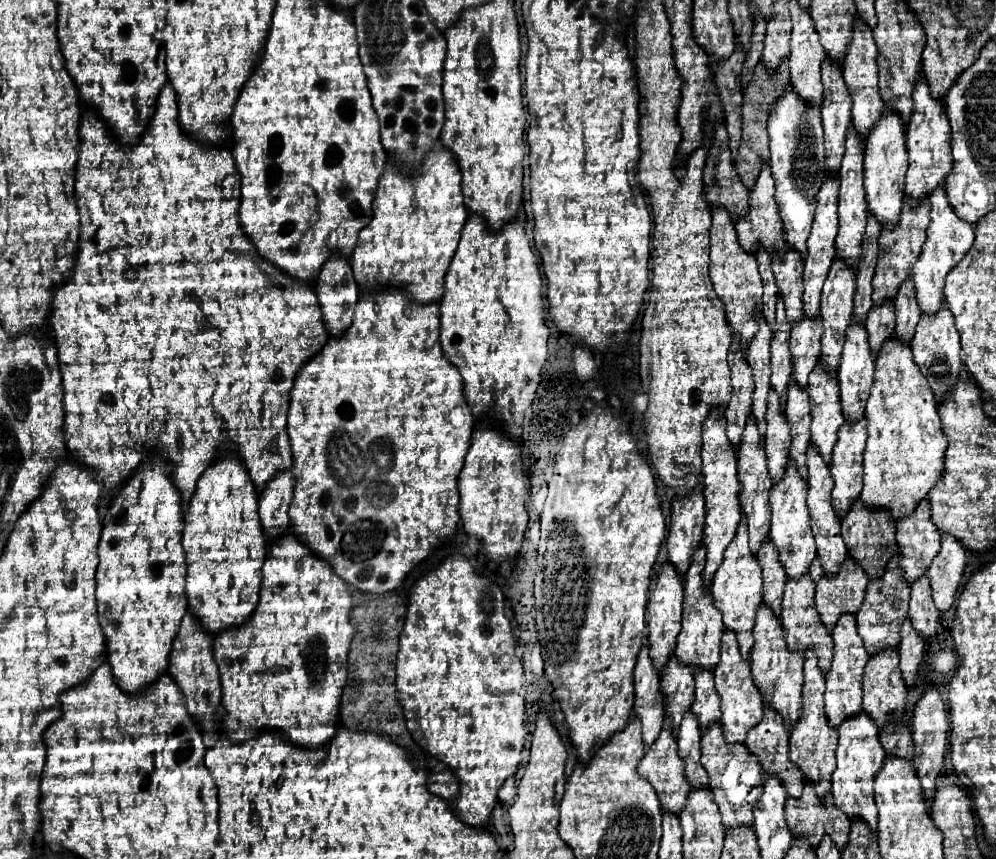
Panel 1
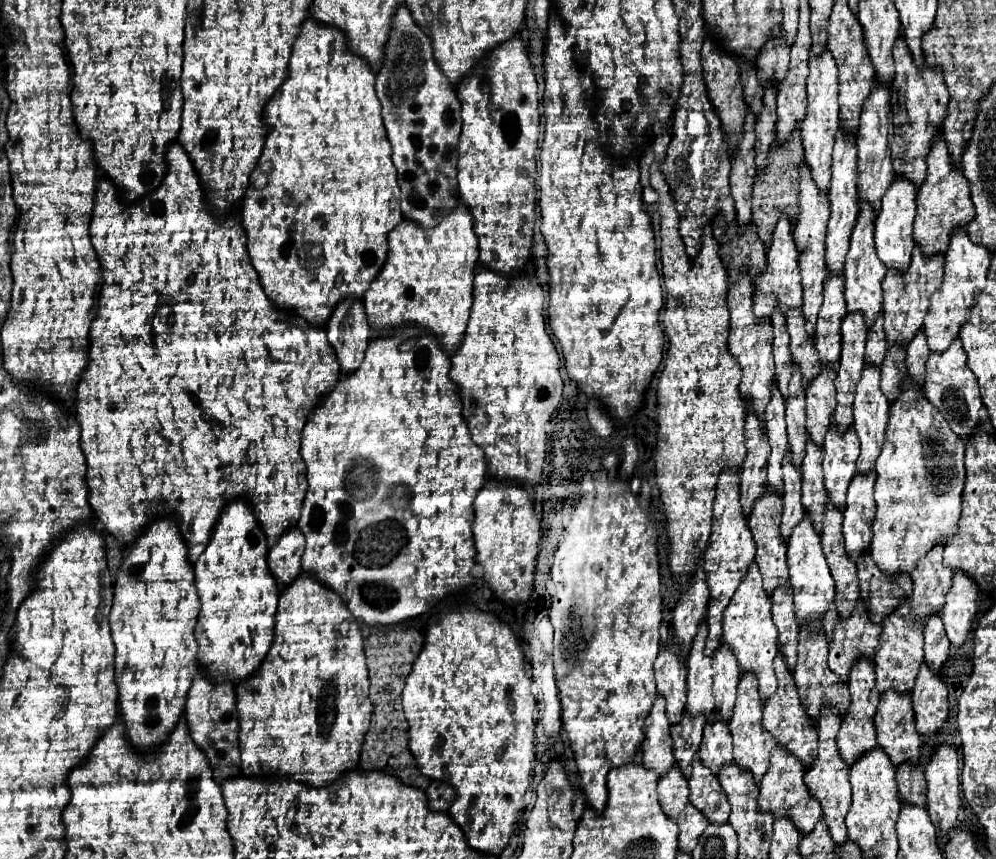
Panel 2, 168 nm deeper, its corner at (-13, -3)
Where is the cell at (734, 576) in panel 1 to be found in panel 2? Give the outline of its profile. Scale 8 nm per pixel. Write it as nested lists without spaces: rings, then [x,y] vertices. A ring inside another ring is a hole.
[[[753,563],[741,581],[741,587],[733,595],[723,617],[723,643],[729,645],[737,657],[741,673],[753,673],[759,681],[759,697],[765,703],[773,691],[777,691],[777,679],[773,671],[773,655],[777,655],[777,627],[771,619],[771,599],[763,591],[761,573]]]

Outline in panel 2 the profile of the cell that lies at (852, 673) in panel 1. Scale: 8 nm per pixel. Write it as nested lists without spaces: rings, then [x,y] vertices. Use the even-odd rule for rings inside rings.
[[[859,659],[855,663],[851,677],[849,677],[849,691],[851,691],[851,707],[849,707],[849,713],[843,719],[839,735],[837,735],[837,749],[839,749],[841,759],[845,759],[845,763],[849,763],[849,767],[851,767],[853,759],[857,759],[857,755],[863,755],[865,751],[871,751],[873,747],[877,747],[873,717],[877,713],[881,695],[875,687],[875,665],[869,659]]]

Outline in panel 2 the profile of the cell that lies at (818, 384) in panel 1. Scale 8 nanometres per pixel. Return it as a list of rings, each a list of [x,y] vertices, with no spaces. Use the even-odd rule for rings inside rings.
[[[831,425],[825,435],[825,459],[823,459],[823,473],[825,473],[825,489],[827,501],[833,503],[837,509],[845,509],[845,495],[851,479],[855,477],[855,461],[859,457],[859,439],[853,429],[845,435],[837,433],[837,427]]]

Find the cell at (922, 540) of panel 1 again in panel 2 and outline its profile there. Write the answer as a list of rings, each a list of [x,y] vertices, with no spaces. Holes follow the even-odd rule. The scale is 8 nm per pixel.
[[[937,545],[921,559],[917,569],[911,573],[913,595],[911,595],[911,615],[921,619],[921,625],[929,615],[941,613],[945,605],[945,595],[949,593],[953,571],[943,565],[943,547]]]

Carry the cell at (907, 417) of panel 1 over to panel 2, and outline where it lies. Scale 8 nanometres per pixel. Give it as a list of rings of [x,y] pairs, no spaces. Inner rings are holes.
[[[909,377],[903,379],[901,397],[889,409],[887,439],[877,459],[877,481],[875,481],[875,521],[873,521],[873,541],[871,555],[873,561],[887,571],[887,575],[911,573],[917,563],[935,547],[945,545],[957,533],[957,521],[961,517],[961,495],[965,483],[965,441],[961,441],[945,423],[945,417],[921,395],[921,389],[909,383]]]

